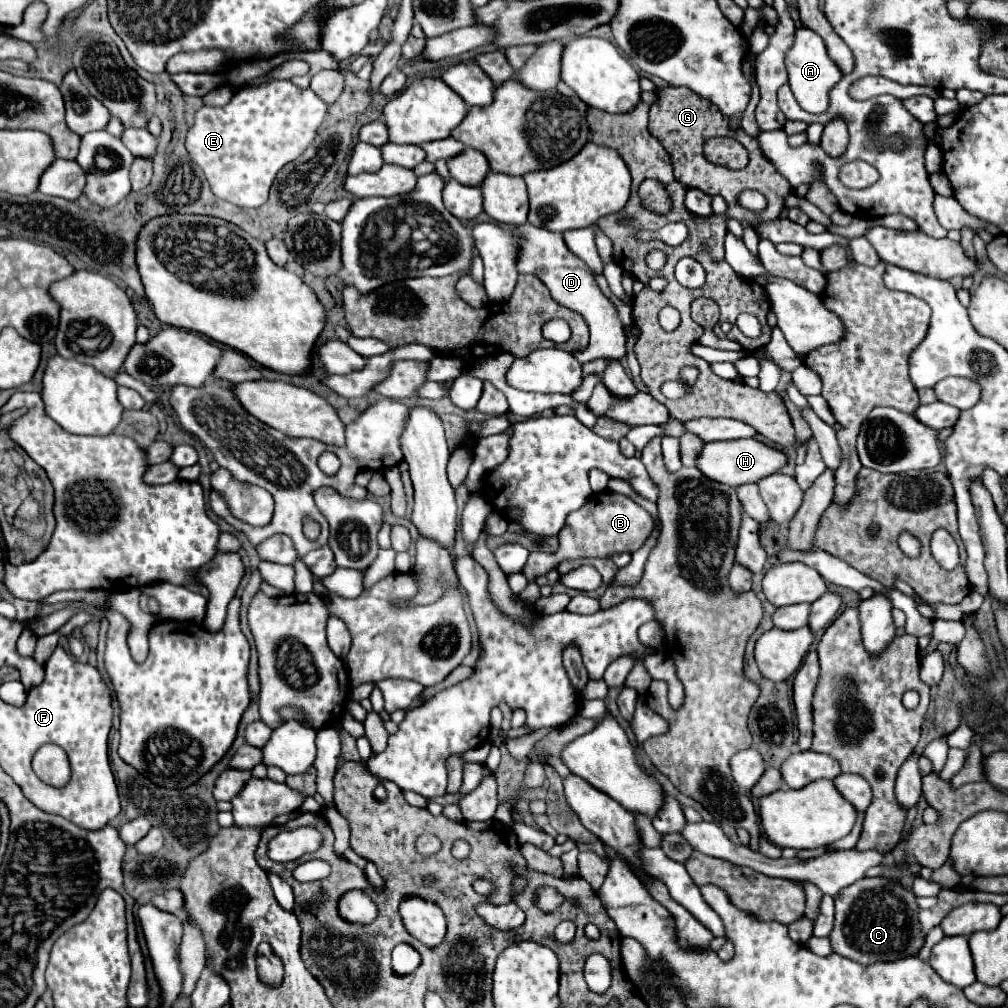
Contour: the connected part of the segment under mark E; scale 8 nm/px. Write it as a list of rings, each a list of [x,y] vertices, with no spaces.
[[[289,80],[239,88],[227,106],[204,106],[197,111],[185,148],[207,176],[217,198],[241,208],[259,208],[267,202],[277,172],[315,140],[315,132],[319,132],[329,109],[310,88],[299,88]]]

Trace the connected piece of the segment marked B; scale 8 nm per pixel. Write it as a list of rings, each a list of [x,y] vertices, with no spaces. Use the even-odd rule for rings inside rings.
[[[609,490],[593,494],[581,510],[571,512],[567,516],[567,524],[559,532],[557,554],[547,554],[547,552],[539,552],[539,550],[531,552],[529,560],[523,568],[523,574],[527,576],[529,582],[535,582],[539,576],[547,574],[551,568],[555,568],[563,560],[589,558],[589,556],[607,558],[613,552],[633,554],[635,550],[639,550],[645,544],[651,530],[653,530],[653,518],[641,506],[637,506],[631,498],[609,492]]]

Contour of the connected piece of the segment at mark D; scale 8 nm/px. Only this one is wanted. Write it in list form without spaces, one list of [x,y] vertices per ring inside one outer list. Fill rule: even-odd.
[[[523,224],[517,228],[517,232],[523,236],[523,252],[519,256],[519,272],[523,274],[535,274],[551,292],[553,300],[565,308],[571,308],[579,312],[585,322],[589,324],[589,345],[581,351],[574,353],[574,357],[581,363],[587,363],[595,358],[623,358],[625,356],[625,336],[623,336],[623,324],[619,320],[617,306],[599,290],[593,272],[589,266],[579,260],[573,252],[567,250],[563,236],[559,232],[535,228],[531,224]]]

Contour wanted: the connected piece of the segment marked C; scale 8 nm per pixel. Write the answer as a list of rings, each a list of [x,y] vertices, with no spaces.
[[[863,878],[835,896],[835,926],[829,936],[833,952],[859,964],[917,956],[925,944],[913,890],[893,878]]]

